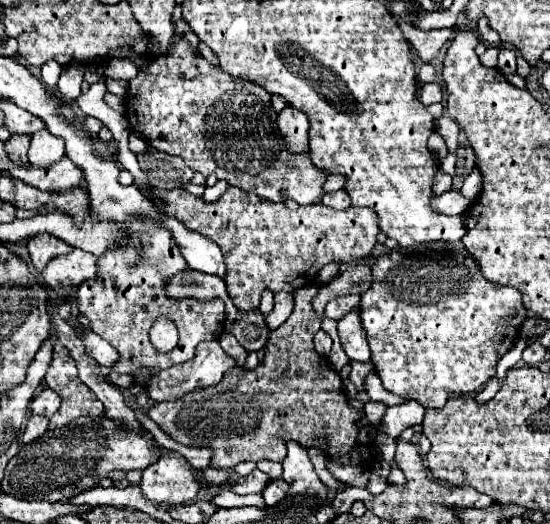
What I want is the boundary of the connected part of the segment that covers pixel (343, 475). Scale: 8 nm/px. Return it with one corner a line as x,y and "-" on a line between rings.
328,459
328,461
326,461
326,469
328,469
338,481
342,481
342,483
350,483
350,485
354,485
354,487
364,487
364,485
368,483
368,477
364,475
366,469
362,469
362,467
354,467
354,465
348,465
348,467
344,467
344,465
334,465
334,463

